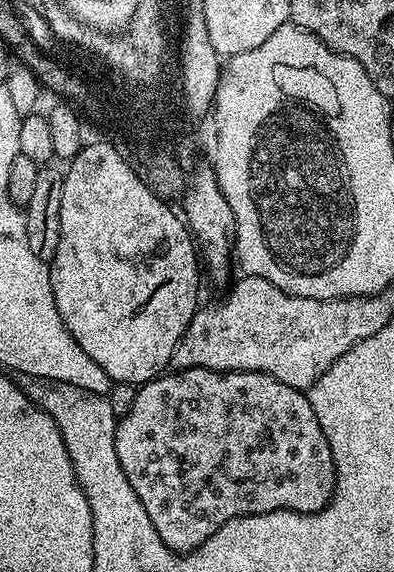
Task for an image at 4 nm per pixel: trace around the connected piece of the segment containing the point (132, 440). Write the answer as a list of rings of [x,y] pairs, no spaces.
[[[183,368],[181,370],[167,371],[165,374],[157,376],[155,380],[150,380],[146,384],[141,385],[135,391],[132,410],[128,410],[128,414],[119,419],[114,437],[116,438],[114,449],[120,458],[120,466],[128,478],[128,483],[132,485],[132,490],[136,490],[136,498],[140,498],[140,502],[144,502],[144,510],[148,514],[148,518],[152,518],[152,526],[156,530],[156,534],[160,534],[160,538],[169,546],[171,552],[185,554],[191,552],[194,548],[199,548],[201,544],[208,542],[208,538],[212,538],[212,534],[216,534],[216,530],[220,530],[220,526],[224,526],[224,522],[228,522],[237,516],[251,516],[252,514],[264,514],[265,512],[277,512],[279,510],[287,512],[318,512],[321,508],[326,508],[330,504],[330,499],[334,497],[336,466],[332,458],[332,450],[328,446],[328,438],[316,418],[316,410],[312,410],[310,405],[309,395],[303,389],[293,388],[284,382],[280,382],[280,378],[272,378],[272,374],[267,372],[213,372],[207,368]]]

